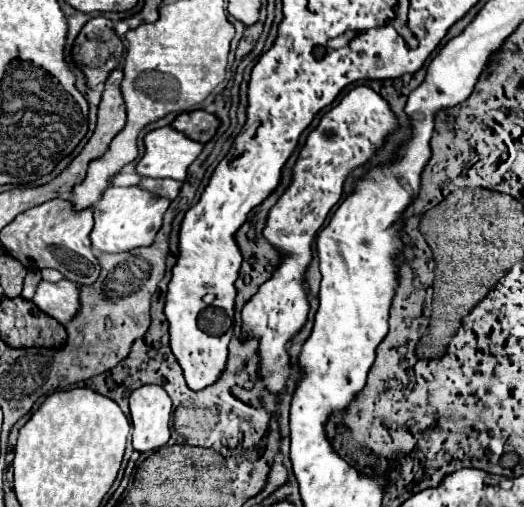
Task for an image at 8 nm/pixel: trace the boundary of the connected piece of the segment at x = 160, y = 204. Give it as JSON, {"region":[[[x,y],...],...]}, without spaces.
{"region":[[[110,186],[102,200],[94,206],[94,228],[90,234],[92,246],[96,252],[128,252],[132,248],[150,246],[154,242],[156,232],[162,226],[164,212],[168,210],[170,200],[150,194],[140,186]]]}

